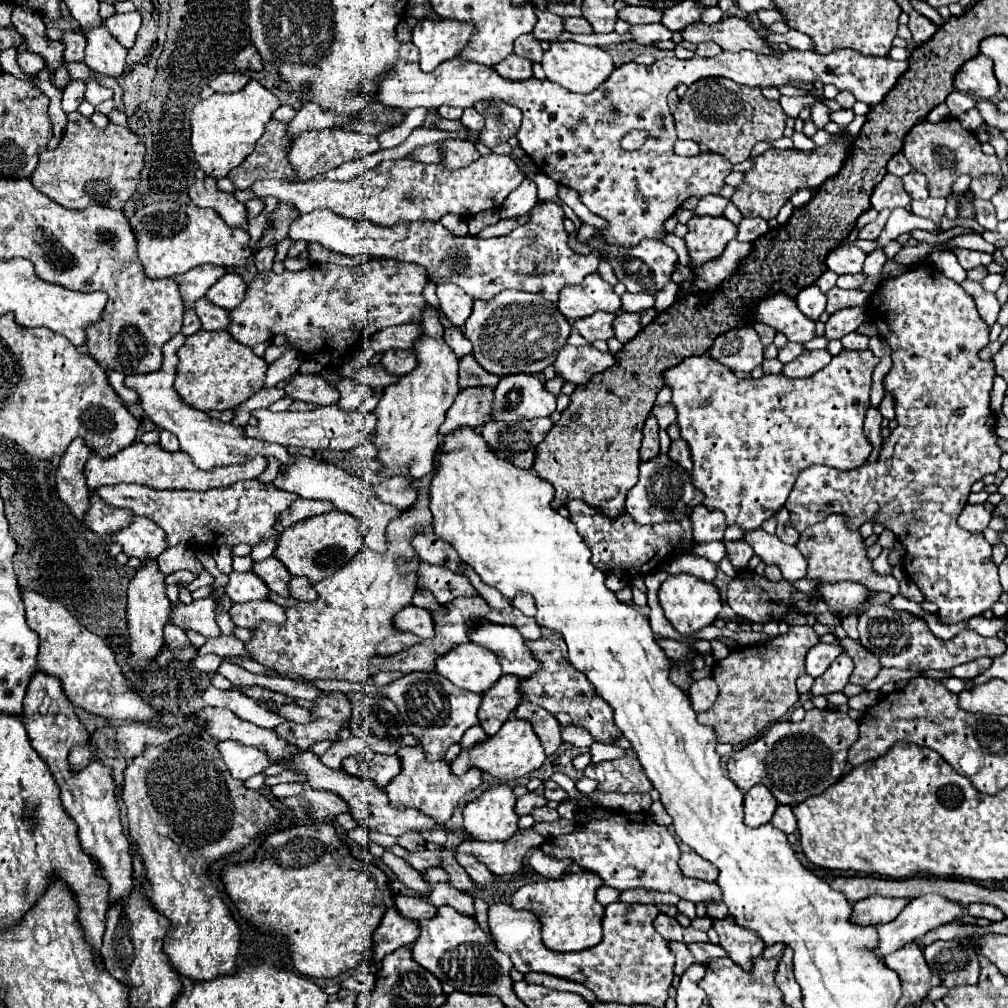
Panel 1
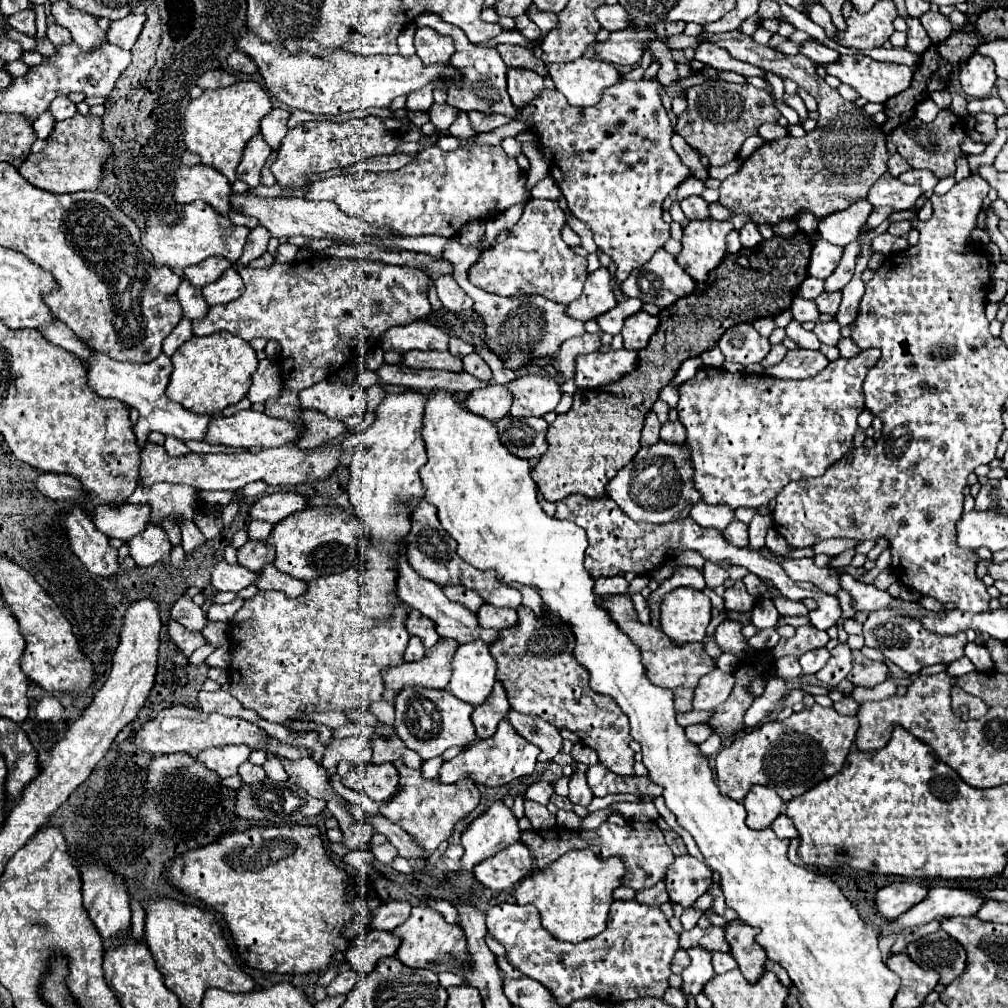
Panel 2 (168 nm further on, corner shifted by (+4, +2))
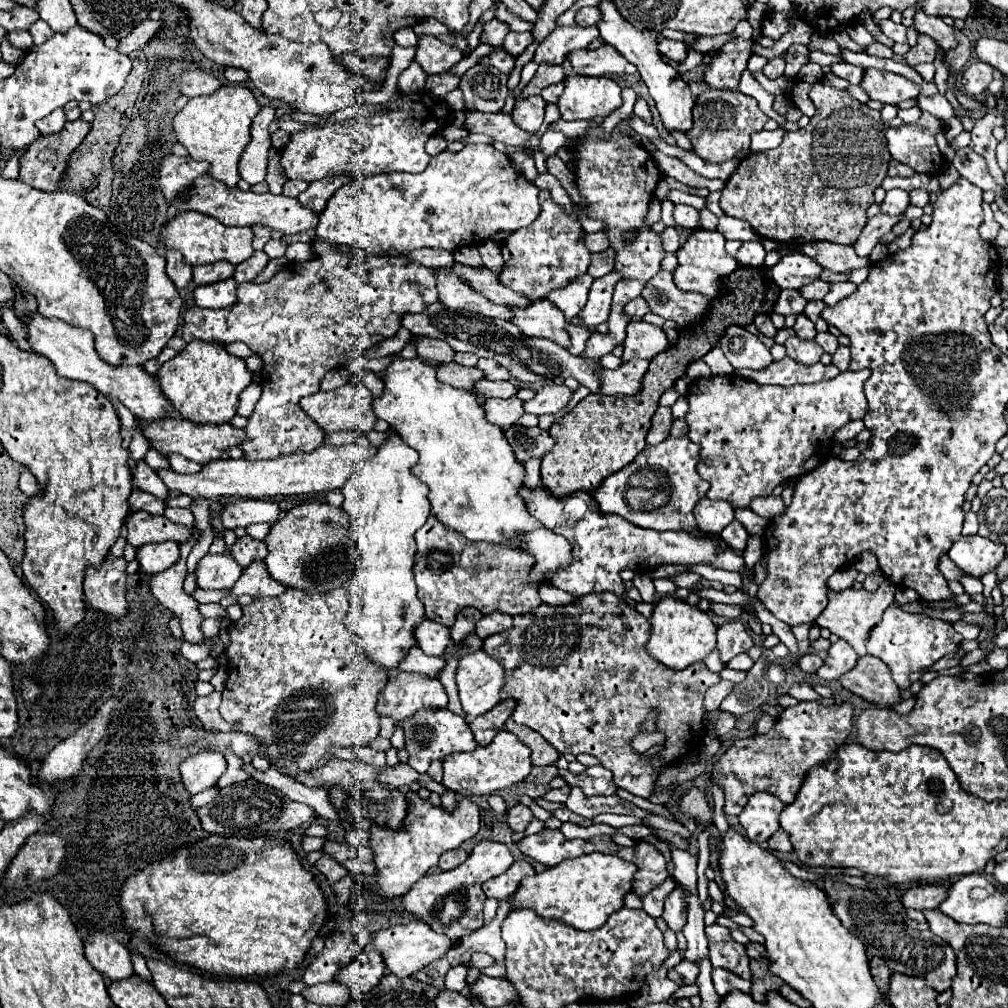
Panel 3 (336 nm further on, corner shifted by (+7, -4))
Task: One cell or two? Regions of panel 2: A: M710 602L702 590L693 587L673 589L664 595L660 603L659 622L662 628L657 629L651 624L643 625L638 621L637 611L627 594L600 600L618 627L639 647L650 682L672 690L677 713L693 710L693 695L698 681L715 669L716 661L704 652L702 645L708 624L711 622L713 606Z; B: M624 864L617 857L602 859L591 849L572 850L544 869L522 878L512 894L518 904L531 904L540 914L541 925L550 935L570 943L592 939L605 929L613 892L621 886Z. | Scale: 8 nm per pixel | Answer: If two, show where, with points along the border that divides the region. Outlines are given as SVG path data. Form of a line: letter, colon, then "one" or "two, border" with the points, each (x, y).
A: two, border (661, 629), (671, 640), (679, 643), (687, 641), (701, 642)
B: one

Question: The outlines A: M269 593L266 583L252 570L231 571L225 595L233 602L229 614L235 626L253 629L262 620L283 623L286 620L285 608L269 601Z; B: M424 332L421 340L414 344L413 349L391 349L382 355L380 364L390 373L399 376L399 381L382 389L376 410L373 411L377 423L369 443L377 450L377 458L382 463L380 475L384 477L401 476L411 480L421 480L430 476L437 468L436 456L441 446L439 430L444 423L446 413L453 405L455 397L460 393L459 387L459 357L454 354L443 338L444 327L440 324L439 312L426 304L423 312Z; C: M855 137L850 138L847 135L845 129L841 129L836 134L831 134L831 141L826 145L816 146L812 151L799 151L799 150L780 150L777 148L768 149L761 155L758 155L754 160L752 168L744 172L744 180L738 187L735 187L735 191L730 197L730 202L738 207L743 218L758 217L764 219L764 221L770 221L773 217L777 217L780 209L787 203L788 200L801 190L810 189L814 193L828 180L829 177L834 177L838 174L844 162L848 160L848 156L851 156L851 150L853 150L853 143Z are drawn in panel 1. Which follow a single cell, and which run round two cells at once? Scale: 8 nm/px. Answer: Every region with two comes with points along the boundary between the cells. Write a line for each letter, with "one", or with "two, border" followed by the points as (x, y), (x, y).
A: two, border (267, 598), (250, 600), (233, 603)
B: two, border (413, 349), (417, 359), (416, 366), (411, 371), (399, 376)
C: one

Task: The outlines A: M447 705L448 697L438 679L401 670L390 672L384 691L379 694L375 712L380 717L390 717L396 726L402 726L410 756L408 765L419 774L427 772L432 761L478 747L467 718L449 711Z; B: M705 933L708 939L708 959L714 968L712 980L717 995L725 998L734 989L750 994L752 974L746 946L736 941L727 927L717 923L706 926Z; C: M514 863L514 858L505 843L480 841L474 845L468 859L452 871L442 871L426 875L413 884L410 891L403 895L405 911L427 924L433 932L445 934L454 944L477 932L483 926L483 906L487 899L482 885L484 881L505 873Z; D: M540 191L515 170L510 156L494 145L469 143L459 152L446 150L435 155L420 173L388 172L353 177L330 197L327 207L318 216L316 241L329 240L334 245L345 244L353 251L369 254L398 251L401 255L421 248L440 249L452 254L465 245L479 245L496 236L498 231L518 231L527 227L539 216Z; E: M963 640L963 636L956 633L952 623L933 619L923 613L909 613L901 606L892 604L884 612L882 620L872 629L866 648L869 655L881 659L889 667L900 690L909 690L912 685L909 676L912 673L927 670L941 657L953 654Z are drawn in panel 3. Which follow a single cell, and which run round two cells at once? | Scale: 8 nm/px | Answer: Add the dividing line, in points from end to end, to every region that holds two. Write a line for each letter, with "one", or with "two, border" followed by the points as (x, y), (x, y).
A: two, border (445, 708), (421, 708), (401, 725)
B: two, border (714, 968), (727, 968), (751, 981)
C: one
D: one
E: one

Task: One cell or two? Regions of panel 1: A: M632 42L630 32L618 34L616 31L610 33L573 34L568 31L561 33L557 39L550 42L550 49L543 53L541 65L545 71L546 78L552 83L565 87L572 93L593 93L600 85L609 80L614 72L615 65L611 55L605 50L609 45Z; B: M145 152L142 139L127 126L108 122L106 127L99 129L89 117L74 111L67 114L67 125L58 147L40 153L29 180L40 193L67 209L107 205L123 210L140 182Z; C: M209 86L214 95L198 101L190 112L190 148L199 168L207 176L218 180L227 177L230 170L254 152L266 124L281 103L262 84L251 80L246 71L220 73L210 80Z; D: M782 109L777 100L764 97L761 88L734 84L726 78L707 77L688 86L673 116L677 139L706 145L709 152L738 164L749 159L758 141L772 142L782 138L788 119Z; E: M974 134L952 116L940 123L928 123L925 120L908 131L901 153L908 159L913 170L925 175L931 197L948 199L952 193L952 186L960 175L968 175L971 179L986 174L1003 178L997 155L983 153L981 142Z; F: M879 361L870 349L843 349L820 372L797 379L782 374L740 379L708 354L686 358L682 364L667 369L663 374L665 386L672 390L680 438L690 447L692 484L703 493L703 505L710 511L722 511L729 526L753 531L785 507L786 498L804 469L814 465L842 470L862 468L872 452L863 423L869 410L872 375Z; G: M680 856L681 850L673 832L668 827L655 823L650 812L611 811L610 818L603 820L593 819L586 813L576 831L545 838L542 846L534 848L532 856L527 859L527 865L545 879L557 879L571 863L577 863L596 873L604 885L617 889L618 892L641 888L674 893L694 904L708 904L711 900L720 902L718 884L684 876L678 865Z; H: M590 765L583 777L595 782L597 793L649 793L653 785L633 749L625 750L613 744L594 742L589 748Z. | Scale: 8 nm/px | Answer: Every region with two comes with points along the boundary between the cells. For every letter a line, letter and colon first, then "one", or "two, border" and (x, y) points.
A: two, border (555, 40), (572, 40), (581, 44), (599, 46), (604, 49)
B: one
C: two, border (250, 79), (243, 87), (233, 92), (214, 92)
D: one
E: one
F: one
G: two, border (538, 848), (551, 858), (558, 860), (569, 859), (573, 862)
H: two, border (627, 750), (623, 756), (613, 760), (602, 760), (591, 764)

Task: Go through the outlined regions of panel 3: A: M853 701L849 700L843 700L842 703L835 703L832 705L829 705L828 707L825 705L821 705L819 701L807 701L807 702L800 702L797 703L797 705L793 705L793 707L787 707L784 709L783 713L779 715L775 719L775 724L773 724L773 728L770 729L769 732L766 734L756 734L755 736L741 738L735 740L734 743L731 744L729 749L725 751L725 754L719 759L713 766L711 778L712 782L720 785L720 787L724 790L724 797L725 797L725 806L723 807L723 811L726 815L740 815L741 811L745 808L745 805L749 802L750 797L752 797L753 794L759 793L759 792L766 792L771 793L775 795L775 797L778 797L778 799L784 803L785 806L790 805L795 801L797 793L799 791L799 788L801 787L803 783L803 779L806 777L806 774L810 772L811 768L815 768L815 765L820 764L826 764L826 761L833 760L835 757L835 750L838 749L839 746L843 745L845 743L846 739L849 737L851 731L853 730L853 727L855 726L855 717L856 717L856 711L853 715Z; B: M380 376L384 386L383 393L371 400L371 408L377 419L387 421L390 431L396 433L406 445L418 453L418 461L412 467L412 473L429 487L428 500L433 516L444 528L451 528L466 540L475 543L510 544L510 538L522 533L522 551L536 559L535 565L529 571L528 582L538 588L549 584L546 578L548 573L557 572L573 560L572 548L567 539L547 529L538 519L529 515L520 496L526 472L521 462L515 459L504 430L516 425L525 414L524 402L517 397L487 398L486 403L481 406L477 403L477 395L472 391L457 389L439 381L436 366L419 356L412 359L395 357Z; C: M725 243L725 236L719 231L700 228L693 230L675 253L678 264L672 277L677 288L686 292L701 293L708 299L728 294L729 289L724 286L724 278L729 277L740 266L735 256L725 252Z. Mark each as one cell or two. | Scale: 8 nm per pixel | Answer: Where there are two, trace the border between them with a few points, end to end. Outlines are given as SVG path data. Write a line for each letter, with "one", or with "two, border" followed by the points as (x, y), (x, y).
A: one
B: two, border (482, 406), (485, 417), (503, 430)
C: one

